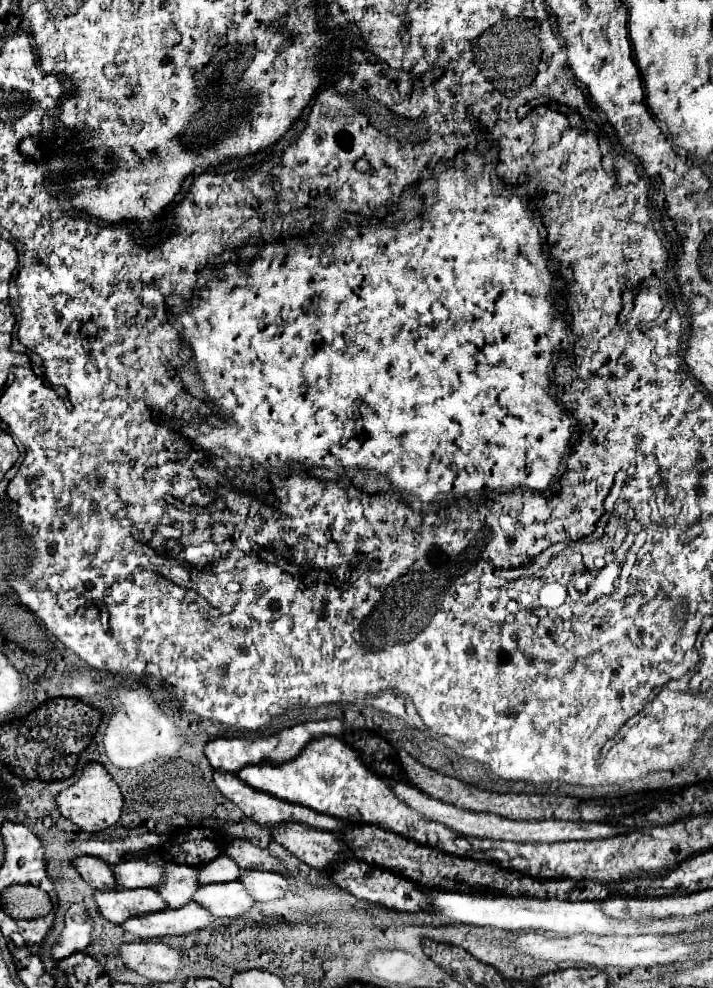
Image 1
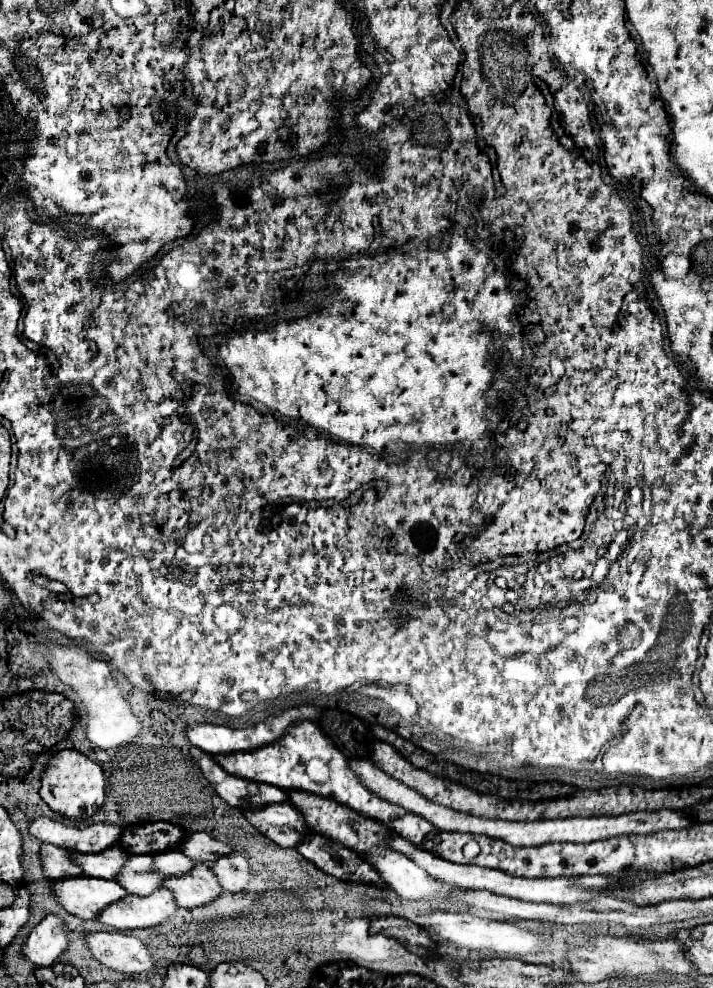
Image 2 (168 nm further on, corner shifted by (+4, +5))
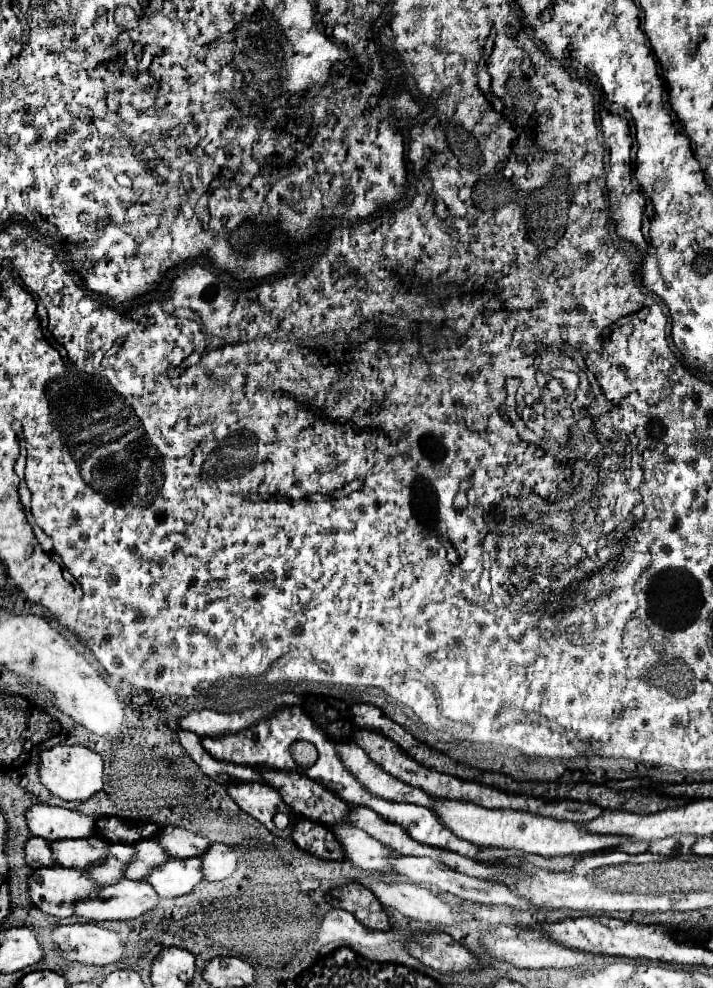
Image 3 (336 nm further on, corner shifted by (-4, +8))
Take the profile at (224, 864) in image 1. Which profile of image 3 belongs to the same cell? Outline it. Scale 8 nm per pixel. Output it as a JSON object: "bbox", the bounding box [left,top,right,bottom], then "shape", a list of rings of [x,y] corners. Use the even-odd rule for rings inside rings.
{"bbox":[125,840,171,880],"shape":[[[141,840],[133,848],[135,848],[137,856],[125,872],[125,878],[129,878],[129,880],[145,880],[147,874],[151,874],[151,870],[155,870],[155,866],[163,866],[163,862],[171,860],[171,856],[155,840],[153,842]]]}

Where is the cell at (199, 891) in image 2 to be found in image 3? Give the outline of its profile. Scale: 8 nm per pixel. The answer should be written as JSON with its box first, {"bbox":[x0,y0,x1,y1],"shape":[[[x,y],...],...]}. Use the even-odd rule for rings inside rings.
{"bbox":[147,858,205,898],"shape":[[[173,858],[165,866],[155,868],[147,878],[147,882],[155,888],[155,892],[161,898],[177,898],[191,894],[191,890],[195,890],[201,882],[205,882],[201,870],[201,858],[187,858],[187,860]]]}

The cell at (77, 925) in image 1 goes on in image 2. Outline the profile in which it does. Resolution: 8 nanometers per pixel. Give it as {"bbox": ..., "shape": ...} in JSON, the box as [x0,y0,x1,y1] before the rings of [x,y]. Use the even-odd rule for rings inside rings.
{"bbox":[21,915,67,967],"shape":[[[47,915],[25,939],[21,955],[37,967],[49,967],[67,949],[67,933],[63,921]]]}

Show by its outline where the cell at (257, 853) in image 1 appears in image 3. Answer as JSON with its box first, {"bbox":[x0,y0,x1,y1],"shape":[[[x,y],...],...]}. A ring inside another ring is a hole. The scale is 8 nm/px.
{"bbox":[157,826,211,860],"shape":[[[165,826],[157,842],[163,846],[163,850],[167,850],[167,854],[171,854],[173,858],[183,858],[183,860],[203,856],[211,844],[207,838],[177,826]]]}

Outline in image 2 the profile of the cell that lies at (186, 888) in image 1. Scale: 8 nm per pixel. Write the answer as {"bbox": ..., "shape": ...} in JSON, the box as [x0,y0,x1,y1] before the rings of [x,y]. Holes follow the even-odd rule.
{"bbox":[115,855,165,895],"shape":[[[129,855],[127,863],[121,867],[121,871],[117,873],[115,881],[119,881],[119,885],[133,895],[147,895],[153,893],[155,889],[159,889],[159,881],[163,881],[165,877],[161,873],[153,873],[151,871],[151,855]]]}

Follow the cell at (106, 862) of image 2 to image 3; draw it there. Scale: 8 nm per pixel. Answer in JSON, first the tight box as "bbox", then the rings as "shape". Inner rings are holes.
{"bbox":[51,838,109,870],"shape":[[[77,838],[77,840],[59,840],[51,842],[51,850],[59,866],[87,870],[91,866],[101,864],[109,850],[109,842],[105,838]]]}

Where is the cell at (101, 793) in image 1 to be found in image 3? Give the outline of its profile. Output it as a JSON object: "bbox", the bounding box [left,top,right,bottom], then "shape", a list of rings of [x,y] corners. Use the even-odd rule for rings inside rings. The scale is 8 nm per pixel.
{"bbox":[39,746,103,800],"shape":[[[55,746],[39,754],[39,776],[43,786],[61,800],[89,800],[103,788],[103,760],[97,752],[83,746]]]}

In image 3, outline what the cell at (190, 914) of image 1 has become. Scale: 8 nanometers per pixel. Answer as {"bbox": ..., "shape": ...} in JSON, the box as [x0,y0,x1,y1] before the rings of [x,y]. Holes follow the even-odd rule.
{"bbox":[75,880,159,920],"shape":[[[121,880],[115,886],[103,886],[95,900],[85,900],[75,906],[75,914],[87,920],[133,920],[153,910],[159,896],[145,880]]]}

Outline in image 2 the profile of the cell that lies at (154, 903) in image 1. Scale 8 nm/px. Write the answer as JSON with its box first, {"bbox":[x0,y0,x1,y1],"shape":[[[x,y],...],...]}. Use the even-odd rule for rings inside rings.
{"bbox":[51,875,127,919],"shape":[[[79,875],[51,881],[51,895],[67,913],[81,919],[97,919],[111,901],[119,901],[127,891],[117,881]]]}

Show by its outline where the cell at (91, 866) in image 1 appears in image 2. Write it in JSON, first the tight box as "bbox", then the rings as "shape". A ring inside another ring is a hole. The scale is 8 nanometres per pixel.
{"bbox":[41,845,83,879],"shape":[[[41,845],[41,863],[43,863],[43,875],[49,877],[49,879],[55,879],[55,877],[73,877],[75,873],[83,873],[79,871],[79,865],[75,865],[69,857],[69,851],[67,849],[59,849],[55,845]]]}

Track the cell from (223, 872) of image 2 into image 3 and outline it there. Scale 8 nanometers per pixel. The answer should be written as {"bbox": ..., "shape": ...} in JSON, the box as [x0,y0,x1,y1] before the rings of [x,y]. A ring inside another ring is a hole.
{"bbox":[203,842,237,880],"shape":[[[213,842],[203,854],[203,874],[207,880],[225,880],[237,870],[237,854],[223,844]]]}

